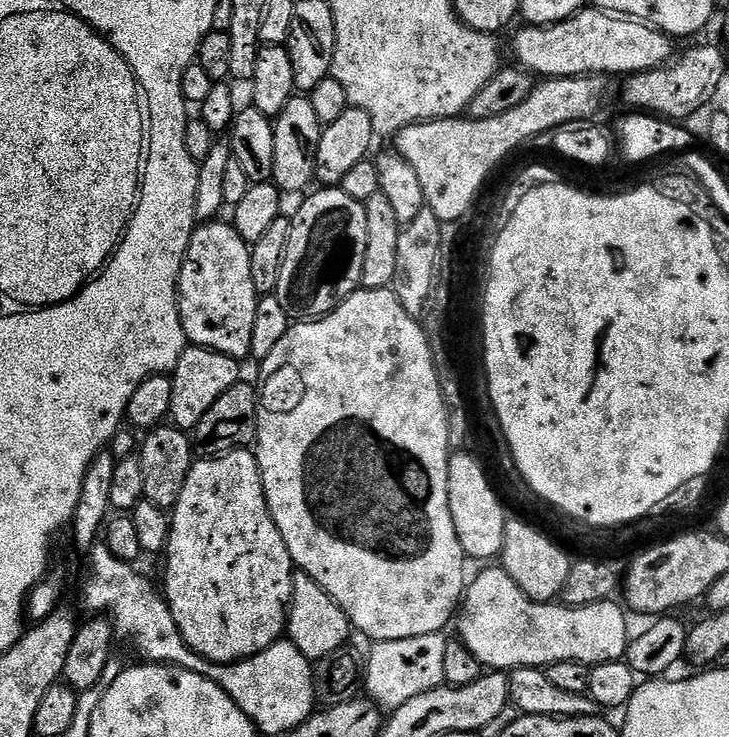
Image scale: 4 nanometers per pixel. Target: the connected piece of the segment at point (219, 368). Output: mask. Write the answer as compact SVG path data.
M195 346L185 347L182 358L178 358L176 367L172 369L172 393L170 394L170 410L168 415L171 423L179 429L194 430L202 418L230 390L230 386L241 383L241 365L232 356L215 352L209 348Z

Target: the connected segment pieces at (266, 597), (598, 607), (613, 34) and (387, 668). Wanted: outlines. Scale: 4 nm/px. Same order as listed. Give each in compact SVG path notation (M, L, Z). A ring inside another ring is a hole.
M237 450L226 452L222 456L211 458L200 458L193 463L186 478L182 492L178 494L175 507L171 509L170 519L172 529L168 535L168 569L164 572L164 588L162 584L162 595L168 601L168 609L172 615L172 620L178 626L180 637L184 640L192 651L200 656L205 656L207 660L212 660L216 664L235 664L238 660L244 660L247 656L258 654L266 650L271 644L285 635L288 622L288 610L292 603L292 578L294 575L294 565L290 558L290 550L274 522L274 518L268 509L266 494L264 493L264 483L260 477L260 467L256 461L255 451Z
M488 566L485 572L480 572L476 577L471 577L470 583L467 585L466 591L462 597L462 607L458 612L458 624L460 620L460 636L459 639L470 650L470 654L474 654L478 658L478 662L484 665L488 670L511 670L514 668L539 668L541 670L547 669L549 664L554 662L578 662L579 664L586 664L595 666L598 664L605 664L611 660L624 660L626 656L626 637L628 632L628 620L624 617L625 609L619 608L616 602L612 600L603 600L601 604L591 604L590 606L582 606L581 608L570 608L560 602L541 602L538 600L531 600L525 592L523 592L518 585L510 578L510 574L504 572L503 567Z
M588 6L577 12L576 15L569 18L569 20L563 20L557 24L550 24L547 26L524 26L524 29L512 40L512 52L516 55L515 63L519 65L519 67L525 68L527 72L531 72L540 78L555 78L558 76L607 76L609 78L620 76L619 78L627 78L634 72L645 72L646 70L663 68L674 55L672 44L674 44L673 37L667 36L664 32L659 32L650 24L631 18L621 18L619 15L609 14L595 6Z
M444 632L418 634L418 638L375 641L368 652L368 660L366 656L366 667L362 672L362 684L372 703L381 710L391 710L402 706L402 702L410 702L410 698L418 698L418 694L426 694L426 690L441 687L445 683L442 657L446 655L446 646L449 643L449 637Z

